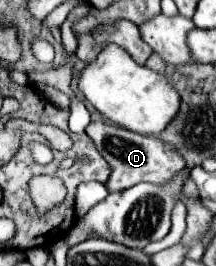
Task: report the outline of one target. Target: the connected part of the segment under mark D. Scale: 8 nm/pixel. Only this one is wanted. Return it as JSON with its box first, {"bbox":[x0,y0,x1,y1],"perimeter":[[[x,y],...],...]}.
{"bbox":[85,120,185,192],"perimeter":[[[103,120],[91,122],[85,128],[85,132],[93,140],[97,152],[111,164],[113,172],[107,182],[109,192],[119,192],[119,190],[125,190],[139,182],[167,184],[167,180],[171,180],[171,176],[179,174],[185,168],[185,160],[179,156],[179,152],[175,152],[175,148],[171,148],[171,144],[167,144],[159,138],[135,134],[131,130],[123,130],[115,124],[103,122]]]}

